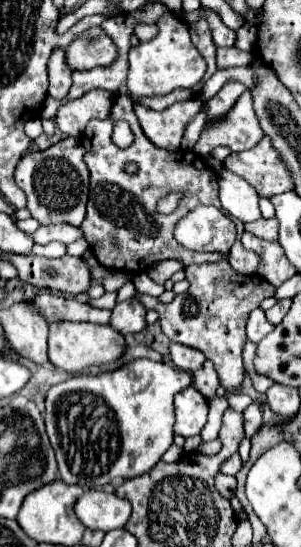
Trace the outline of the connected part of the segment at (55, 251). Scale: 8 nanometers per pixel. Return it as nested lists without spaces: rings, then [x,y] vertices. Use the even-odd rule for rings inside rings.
[[[52,242],[48,246],[40,246],[40,248],[36,244],[36,250],[40,250],[42,256],[48,256],[48,258],[62,258],[66,254],[66,246],[58,244],[58,242]]]

